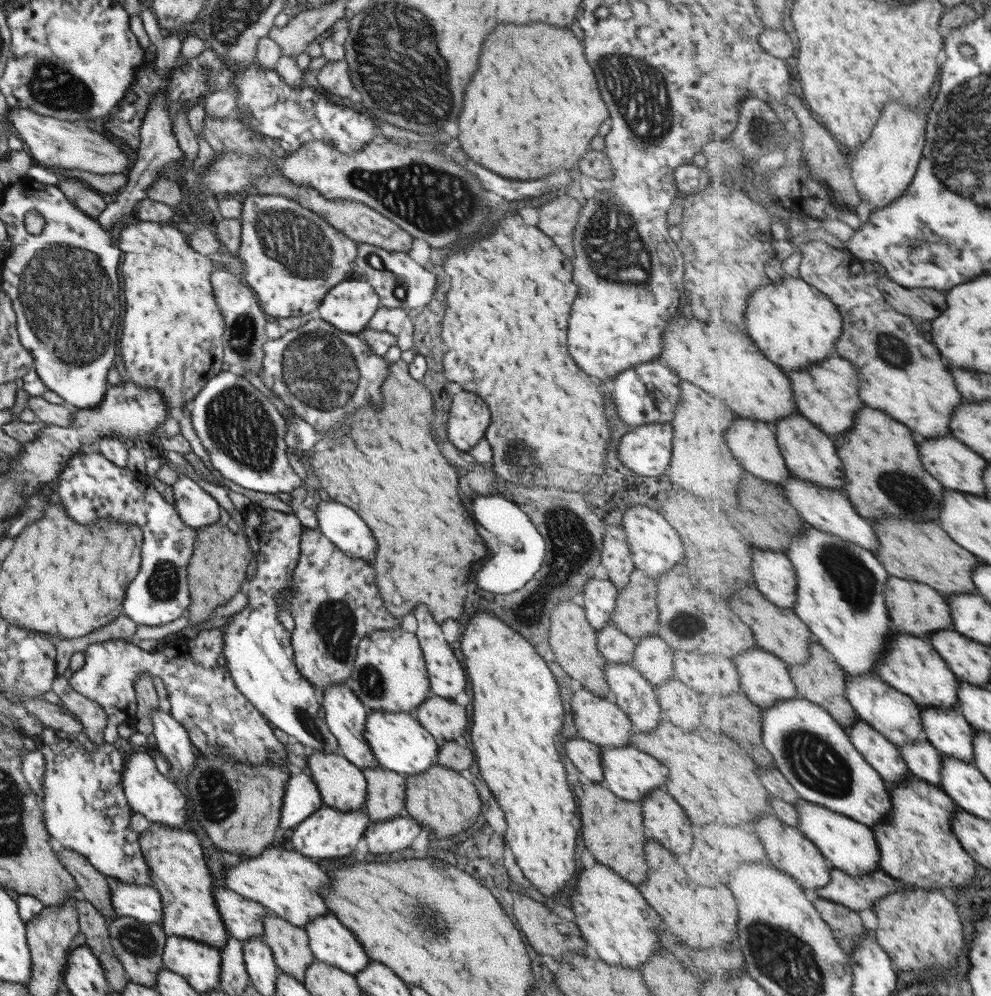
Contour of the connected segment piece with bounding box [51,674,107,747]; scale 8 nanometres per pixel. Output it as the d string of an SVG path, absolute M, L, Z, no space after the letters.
M58 674L51 682L51 690L61 700L61 706L77 717L91 743L100 747L103 744L102 732L107 720L103 707L93 699L77 693L69 686L68 680Z

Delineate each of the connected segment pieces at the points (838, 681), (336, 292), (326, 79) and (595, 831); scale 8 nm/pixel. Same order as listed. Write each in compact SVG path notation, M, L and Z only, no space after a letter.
M816 638L813 642L809 642L809 661L799 666L789 667L789 672L797 685L800 696L823 706L827 712L832 713L833 718L839 721L841 726L849 728L859 720L856 708L847 698L847 676L849 674L835 662L827 648Z
M343 280L325 293L315 316L343 332L357 335L381 304L371 286L360 280Z
M345 58L335 60L335 62L326 62L320 69L316 79L319 87L323 88L327 94L336 94L341 98L355 94L355 88L351 86L347 75Z
M576 782L570 788L579 808L581 836L591 856L599 864L609 866L629 884L639 885L647 876L647 866L643 858L643 844L647 838L647 831L642 824L640 803L621 800L600 783Z

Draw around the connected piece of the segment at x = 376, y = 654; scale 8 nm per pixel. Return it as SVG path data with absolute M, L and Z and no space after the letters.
M400 627L394 630L375 630L359 640L351 674L344 684L368 710L385 712L412 714L432 694L419 642L413 632L406 632Z

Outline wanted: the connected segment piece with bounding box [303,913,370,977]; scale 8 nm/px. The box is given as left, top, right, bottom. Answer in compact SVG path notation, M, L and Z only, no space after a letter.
M335 915L317 916L307 922L303 930L316 961L329 964L353 977L369 964L370 958L357 937Z

